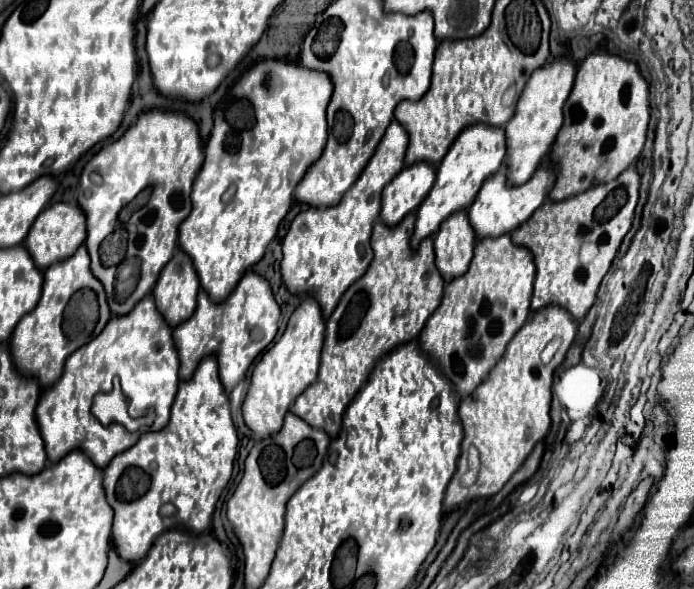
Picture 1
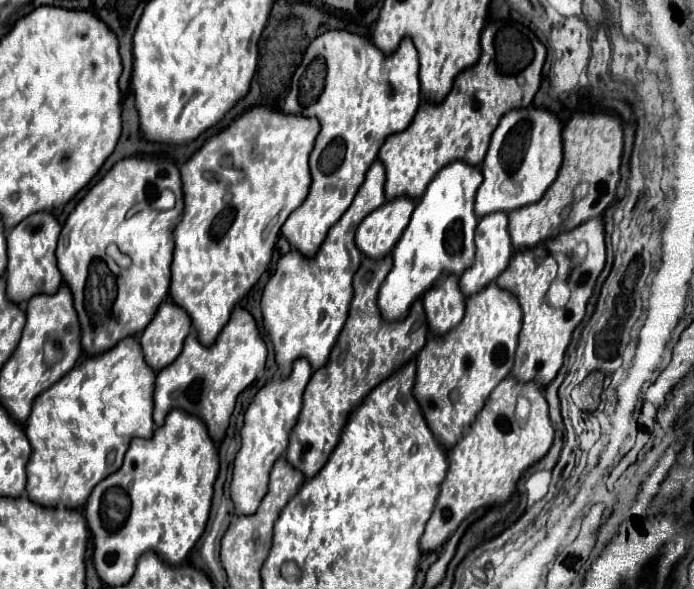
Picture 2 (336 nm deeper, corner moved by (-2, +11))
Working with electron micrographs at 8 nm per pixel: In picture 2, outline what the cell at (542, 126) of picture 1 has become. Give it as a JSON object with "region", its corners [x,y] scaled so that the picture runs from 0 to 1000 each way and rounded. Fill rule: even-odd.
{"region":[[[762,180],[756,187],[736,187],[725,197],[693,278],[696,309],[684,340],[684,363],[690,370],[710,360],[739,360],[780,340],[785,323],[800,309],[808,282],[808,217],[808,207],[782,183]],[[731,302],[739,302],[751,319],[739,336],[725,336],[722,312]]]}

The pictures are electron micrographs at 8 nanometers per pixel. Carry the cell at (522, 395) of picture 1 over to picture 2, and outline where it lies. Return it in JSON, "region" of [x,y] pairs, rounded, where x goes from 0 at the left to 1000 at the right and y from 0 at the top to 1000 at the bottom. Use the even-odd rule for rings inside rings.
{"region":[[[736,638],[719,649],[716,659],[707,666],[699,693],[687,703],[687,713],[676,723],[676,730],[670,730],[667,744],[644,771],[644,808],[635,822],[635,839],[630,846],[621,883],[615,886],[615,896],[607,910],[607,937],[618,941],[635,930],[659,900],[659,893],[687,862],[733,852],[745,832],[748,812],[756,805],[759,795],[765,795],[791,767],[794,754],[797,723],[791,716],[791,696],[782,662],[768,649],[754,652]],[[748,672],[759,672],[765,683],[765,703],[756,727],[748,727],[739,706]]]}

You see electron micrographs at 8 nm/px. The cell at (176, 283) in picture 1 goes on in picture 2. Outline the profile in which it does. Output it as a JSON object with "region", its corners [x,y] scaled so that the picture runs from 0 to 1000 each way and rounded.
{"region":[[[238,509],[200,574],[212,621],[220,625],[220,632],[244,621],[261,601],[272,564],[275,543],[267,526],[252,520],[246,509]]]}

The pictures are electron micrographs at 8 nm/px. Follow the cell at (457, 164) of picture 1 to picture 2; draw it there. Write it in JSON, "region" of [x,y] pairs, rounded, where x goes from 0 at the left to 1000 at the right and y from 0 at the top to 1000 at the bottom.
{"region":[[[650,275],[621,306],[607,340],[601,340],[592,377],[566,421],[566,455],[546,492],[546,530],[555,547],[581,543],[592,516],[618,496],[638,465],[664,469],[684,438],[682,397],[690,370],[684,367],[684,326],[693,312],[693,289],[670,275]]]}

